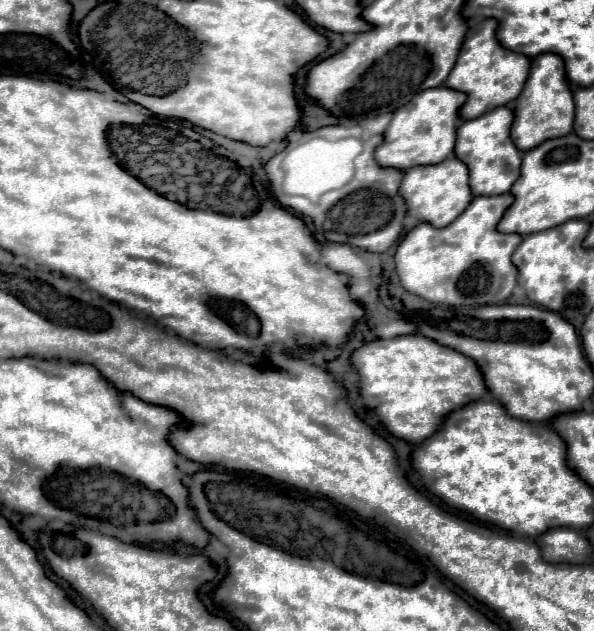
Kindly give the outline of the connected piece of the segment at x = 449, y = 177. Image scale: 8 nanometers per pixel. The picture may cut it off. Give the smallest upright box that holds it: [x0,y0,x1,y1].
[400,156,472,228]

